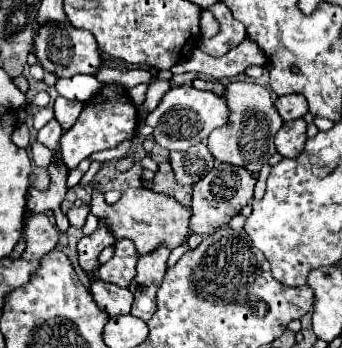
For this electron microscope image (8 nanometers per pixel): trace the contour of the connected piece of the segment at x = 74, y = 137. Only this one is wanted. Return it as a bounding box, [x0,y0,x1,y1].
[60,86,138,170]

